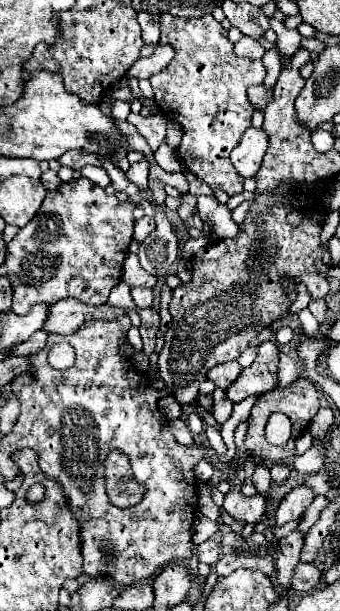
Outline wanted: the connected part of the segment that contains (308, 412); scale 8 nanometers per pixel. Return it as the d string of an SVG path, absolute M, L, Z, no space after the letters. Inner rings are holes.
M297 379L295 383L291 383L289 387L285 389L275 389L275 391L269 391L269 393L263 393L259 397L259 401L255 403L255 407L251 409L251 417L249 417L249 429L247 429L247 437L245 437L245 447L247 451L253 451L255 453L255 459L267 459L267 461L281 461L281 459L287 459L291 455L295 455L295 443L293 439L297 435L303 433L303 429L309 425L309 421L317 415L319 411L319 393L317 389L313 387L313 383L309 379ZM273 413L283 413L291 419L293 423L293 439L285 445L285 447L273 447L267 443L265 439L265 425L267 425L267 419L273 415Z

